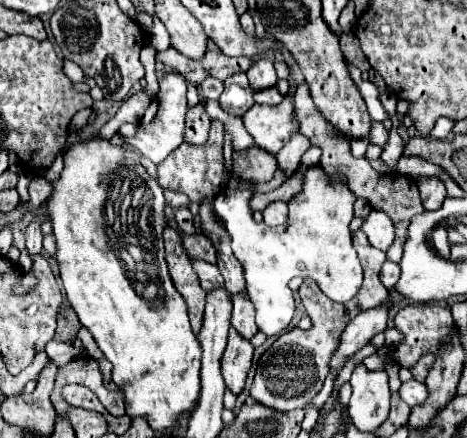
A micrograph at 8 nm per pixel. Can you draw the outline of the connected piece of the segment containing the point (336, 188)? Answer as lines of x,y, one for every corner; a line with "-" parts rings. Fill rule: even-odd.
320,166
308,168
304,174
302,192
288,202
288,209
290,209
288,222
282,226
276,226
276,228
270,228
264,222
262,224
254,222
252,210
248,204
250,196
252,196
252,190
224,190
222,194
216,196
214,210
226,224
226,230
232,238
234,256
244,266
246,290
248,290
250,300
254,302
254,308
256,308
258,328
266,336
276,336
286,330
286,326
290,324
292,314
294,314
294,296
292,296
292,290
288,288
288,282
294,276
314,278
322,292
334,302
350,302
362,286
362,266
360,266
360,260
352,246
350,228
348,228
354,218
356,196
350,192
346,182
330,182
330,178
324,174
324,170

